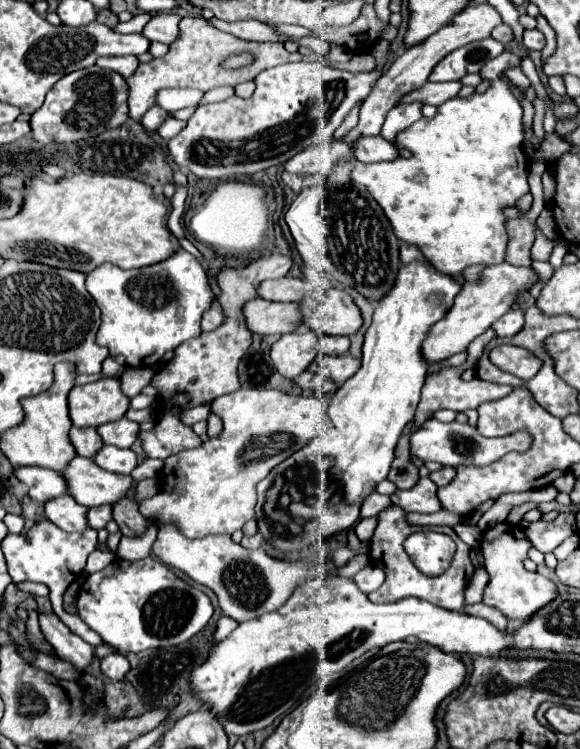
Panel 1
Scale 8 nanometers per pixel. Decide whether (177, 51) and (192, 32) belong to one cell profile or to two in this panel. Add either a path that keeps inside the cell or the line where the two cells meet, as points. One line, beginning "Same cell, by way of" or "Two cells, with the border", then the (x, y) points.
Same cell, by way of (186, 42)

